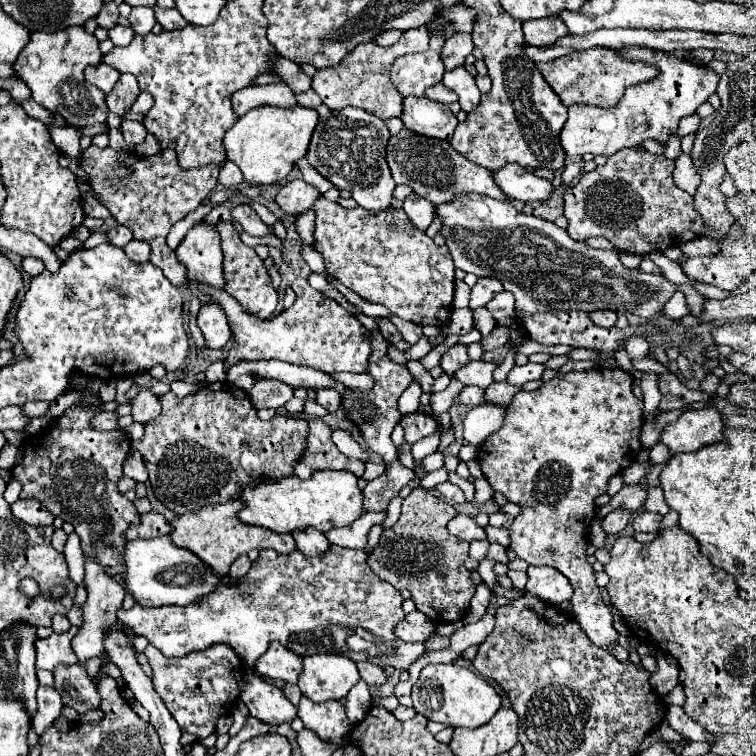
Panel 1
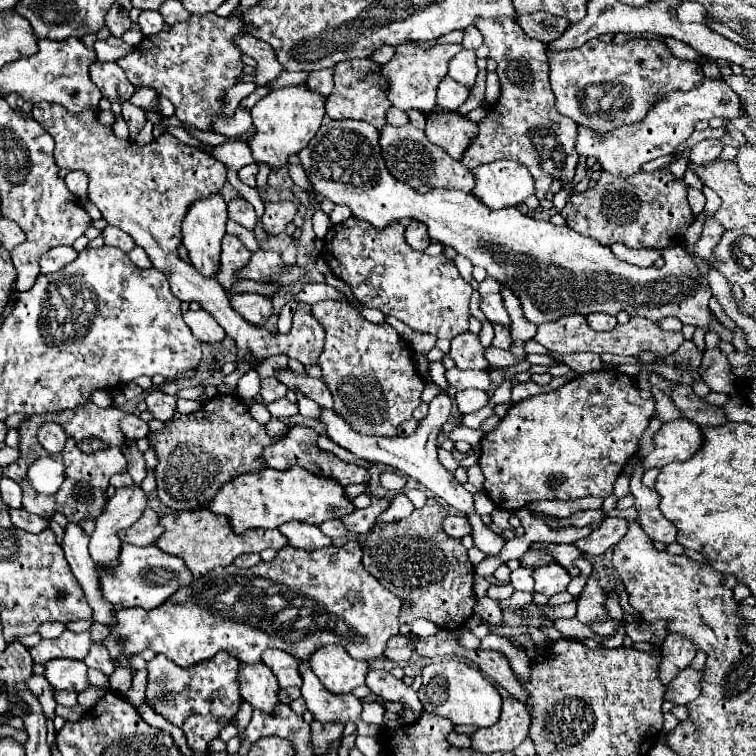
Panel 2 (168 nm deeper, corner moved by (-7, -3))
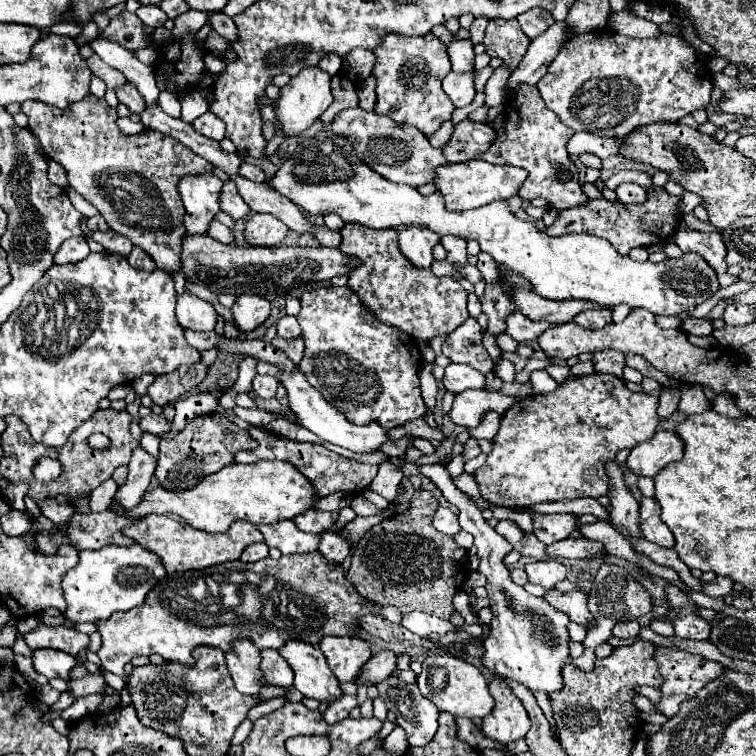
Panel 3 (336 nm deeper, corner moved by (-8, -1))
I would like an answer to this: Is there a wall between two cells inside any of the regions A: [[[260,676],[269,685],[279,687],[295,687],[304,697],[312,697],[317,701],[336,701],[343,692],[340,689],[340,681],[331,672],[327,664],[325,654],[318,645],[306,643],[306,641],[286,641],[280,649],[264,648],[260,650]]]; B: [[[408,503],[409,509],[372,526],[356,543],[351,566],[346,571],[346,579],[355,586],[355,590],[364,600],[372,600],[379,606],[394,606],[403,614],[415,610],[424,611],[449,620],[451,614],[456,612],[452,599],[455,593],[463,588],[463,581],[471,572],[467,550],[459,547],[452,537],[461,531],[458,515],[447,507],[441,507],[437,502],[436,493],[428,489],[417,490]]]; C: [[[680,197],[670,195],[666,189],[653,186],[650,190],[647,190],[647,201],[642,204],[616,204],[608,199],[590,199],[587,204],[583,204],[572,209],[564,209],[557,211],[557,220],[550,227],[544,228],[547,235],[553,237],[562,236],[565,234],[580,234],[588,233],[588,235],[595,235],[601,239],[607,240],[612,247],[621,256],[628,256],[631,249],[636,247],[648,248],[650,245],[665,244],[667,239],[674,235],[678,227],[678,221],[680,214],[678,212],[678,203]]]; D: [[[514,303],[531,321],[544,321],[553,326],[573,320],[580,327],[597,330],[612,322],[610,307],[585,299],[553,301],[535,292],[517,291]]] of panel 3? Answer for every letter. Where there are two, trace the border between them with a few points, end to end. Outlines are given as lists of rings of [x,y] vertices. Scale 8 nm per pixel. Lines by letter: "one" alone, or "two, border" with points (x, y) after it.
A: two, border (278, 649), (279, 655), (287, 663), (293, 674), (293, 684)
B: two, border (439, 505), (431, 516), (431, 524), (437, 530), (451, 536)
C: one
D: two, border (609, 310), (588, 308), (578, 312), (571, 319)

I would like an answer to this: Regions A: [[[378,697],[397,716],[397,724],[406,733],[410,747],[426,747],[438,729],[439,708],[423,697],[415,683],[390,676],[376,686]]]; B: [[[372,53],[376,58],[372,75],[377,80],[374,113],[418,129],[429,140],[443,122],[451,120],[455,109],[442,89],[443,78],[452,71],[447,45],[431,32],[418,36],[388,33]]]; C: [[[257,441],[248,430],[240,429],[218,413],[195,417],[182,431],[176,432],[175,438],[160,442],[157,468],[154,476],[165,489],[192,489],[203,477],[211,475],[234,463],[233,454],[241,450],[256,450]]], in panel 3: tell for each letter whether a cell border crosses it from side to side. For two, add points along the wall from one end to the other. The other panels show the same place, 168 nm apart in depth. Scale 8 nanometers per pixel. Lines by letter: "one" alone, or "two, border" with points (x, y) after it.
A: one
B: one
C: one

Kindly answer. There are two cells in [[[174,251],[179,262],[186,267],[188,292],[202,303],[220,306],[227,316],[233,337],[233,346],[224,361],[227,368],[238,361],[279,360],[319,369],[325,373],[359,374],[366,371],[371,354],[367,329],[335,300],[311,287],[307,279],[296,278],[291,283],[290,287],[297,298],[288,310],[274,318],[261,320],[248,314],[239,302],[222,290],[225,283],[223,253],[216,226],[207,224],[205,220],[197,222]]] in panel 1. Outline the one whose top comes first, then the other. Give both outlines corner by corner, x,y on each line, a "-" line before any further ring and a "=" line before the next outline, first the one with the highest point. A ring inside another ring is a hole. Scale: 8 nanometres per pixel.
205,220
197,222
189,232
187,232
185,238
178,248
174,250
176,252
179,262
186,267
186,276
189,279
188,292
202,303
210,303
210,296
202,292
202,287
212,287
222,289
225,283
225,277
223,275
223,253
220,243
220,234
216,230
216,226
213,224
207,224
=
296,278
290,287
297,295
295,302
288,310
268,320
248,314
225,290
201,288
202,292
210,296
210,303
223,309
230,323
233,346
224,361
226,367
238,361
279,360
319,369
325,373
364,373
371,354
365,326
335,300
311,287
307,279

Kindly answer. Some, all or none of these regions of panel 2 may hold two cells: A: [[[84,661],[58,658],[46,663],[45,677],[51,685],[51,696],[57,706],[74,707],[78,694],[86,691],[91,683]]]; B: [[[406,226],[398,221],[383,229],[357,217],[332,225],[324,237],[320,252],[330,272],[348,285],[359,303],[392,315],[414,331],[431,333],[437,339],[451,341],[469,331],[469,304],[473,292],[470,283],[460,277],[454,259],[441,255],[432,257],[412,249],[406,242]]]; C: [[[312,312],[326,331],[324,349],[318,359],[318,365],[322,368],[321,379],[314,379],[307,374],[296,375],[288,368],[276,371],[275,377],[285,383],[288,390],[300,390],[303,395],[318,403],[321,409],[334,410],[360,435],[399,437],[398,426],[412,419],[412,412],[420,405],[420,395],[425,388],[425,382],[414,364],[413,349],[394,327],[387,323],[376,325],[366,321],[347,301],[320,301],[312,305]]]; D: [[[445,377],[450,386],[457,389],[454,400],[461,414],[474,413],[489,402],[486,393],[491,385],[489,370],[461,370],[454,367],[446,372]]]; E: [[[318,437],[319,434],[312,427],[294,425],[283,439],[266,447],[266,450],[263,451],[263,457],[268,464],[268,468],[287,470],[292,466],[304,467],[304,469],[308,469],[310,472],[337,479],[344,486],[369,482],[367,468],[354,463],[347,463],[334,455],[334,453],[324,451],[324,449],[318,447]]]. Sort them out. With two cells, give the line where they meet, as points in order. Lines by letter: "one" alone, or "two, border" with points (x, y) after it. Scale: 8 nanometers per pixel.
A: two, border (52, 687), (72, 689), (77, 694)
B: one
C: two, border (321, 379), (331, 394), (333, 409)
D: two, border (457, 391), (470, 387), (485, 391)
E: one

